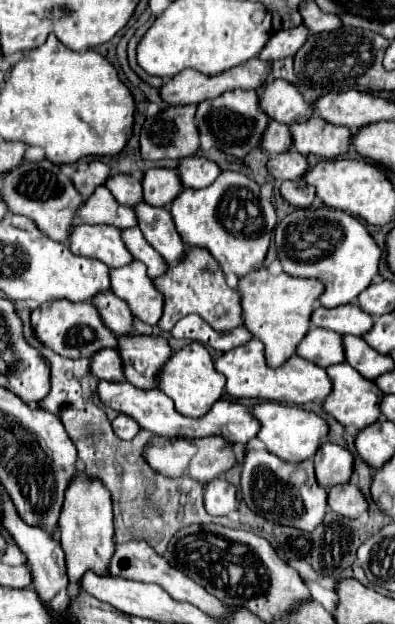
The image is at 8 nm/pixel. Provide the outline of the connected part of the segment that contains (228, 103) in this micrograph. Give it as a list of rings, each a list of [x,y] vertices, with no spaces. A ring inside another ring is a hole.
[[[234,90],[234,92],[222,94],[220,98],[198,104],[196,124],[200,134],[212,134],[216,138],[218,150],[234,158],[244,158],[254,148],[260,148],[262,136],[270,124],[270,116],[260,108],[256,90]]]

